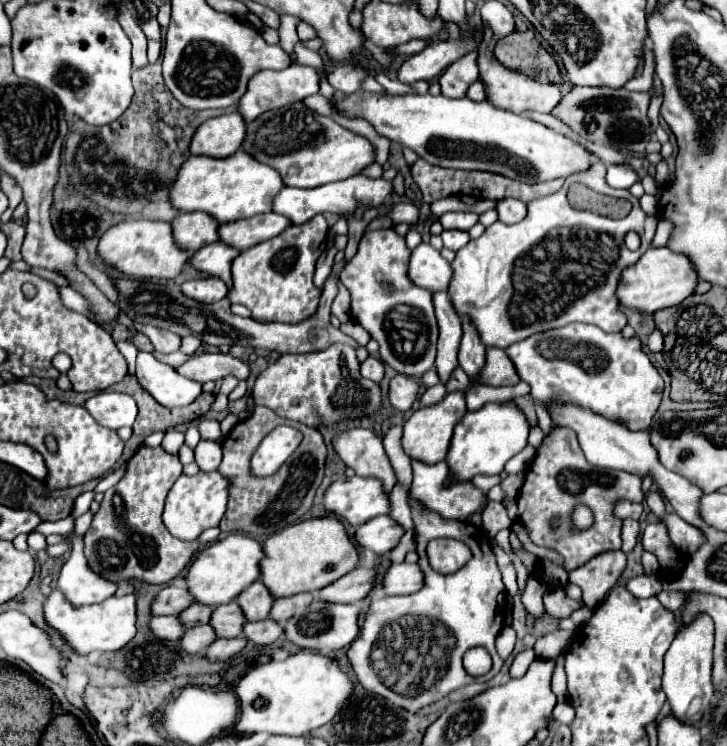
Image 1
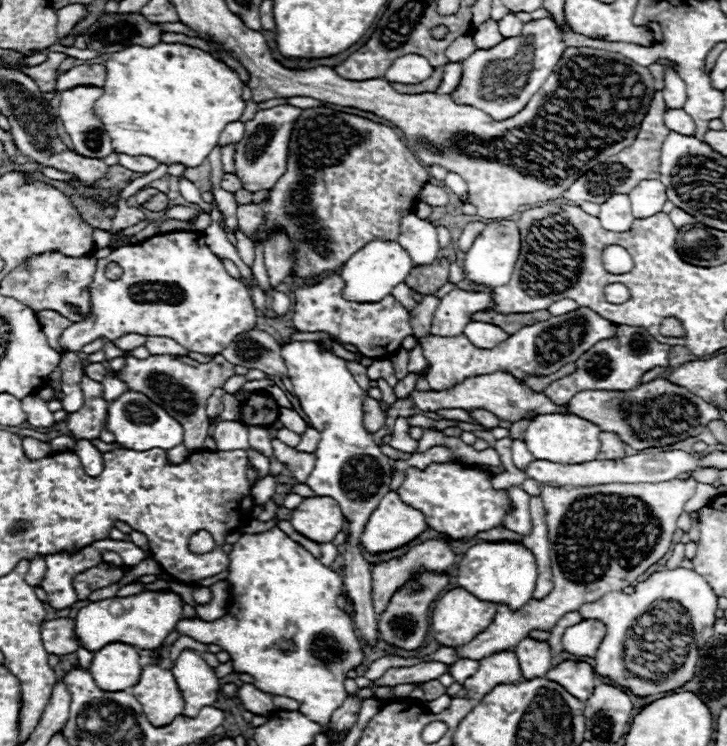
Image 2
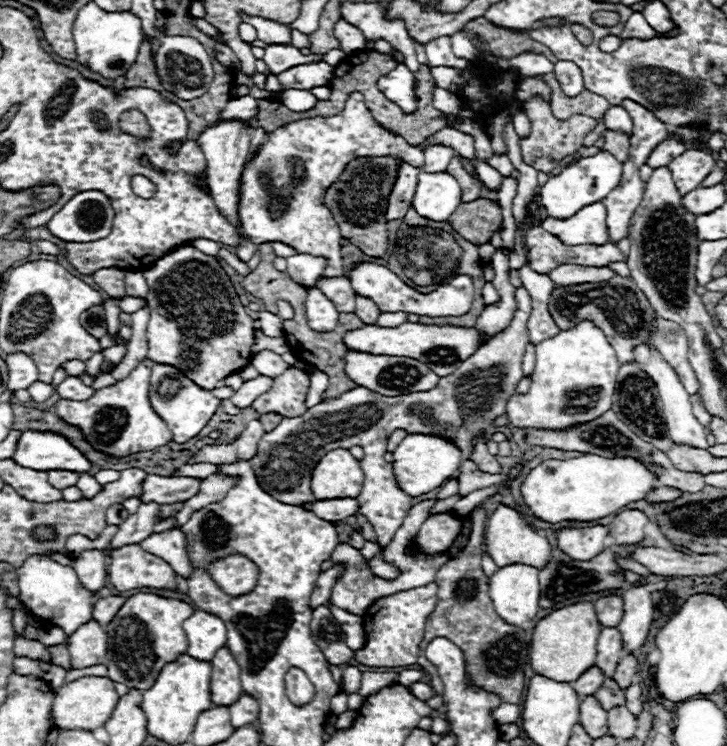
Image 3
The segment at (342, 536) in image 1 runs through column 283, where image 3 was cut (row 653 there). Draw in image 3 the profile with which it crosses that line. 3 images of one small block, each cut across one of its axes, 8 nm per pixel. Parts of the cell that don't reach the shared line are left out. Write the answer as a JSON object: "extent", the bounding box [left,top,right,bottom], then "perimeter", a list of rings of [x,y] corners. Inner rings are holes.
{"extent":[530,602,602,682],"perimeter":[[[578,602],[550,612],[536,624],[532,634],[530,662],[534,672],[560,682],[574,682],[574,678],[578,678],[582,670],[588,670],[596,662],[596,644],[600,630],[602,628],[592,602]]]}

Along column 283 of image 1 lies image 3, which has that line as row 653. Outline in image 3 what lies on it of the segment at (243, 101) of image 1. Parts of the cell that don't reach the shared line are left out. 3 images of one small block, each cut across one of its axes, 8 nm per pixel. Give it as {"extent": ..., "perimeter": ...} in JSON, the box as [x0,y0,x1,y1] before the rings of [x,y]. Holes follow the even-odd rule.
{"extent":[70,620,106,668],"perimeter":[[[96,620],[82,624],[70,636],[70,660],[72,668],[86,668],[102,664],[106,656],[106,632]]]}

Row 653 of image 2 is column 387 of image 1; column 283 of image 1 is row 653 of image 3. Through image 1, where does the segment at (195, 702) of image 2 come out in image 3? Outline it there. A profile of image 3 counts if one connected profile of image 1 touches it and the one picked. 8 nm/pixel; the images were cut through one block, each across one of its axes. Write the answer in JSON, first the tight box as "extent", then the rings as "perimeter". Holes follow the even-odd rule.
{"extent":[184,610,226,660],"perimeter":[[[194,610],[184,622],[188,636],[188,654],[202,660],[212,660],[216,650],[226,644],[226,624],[216,614]]]}

